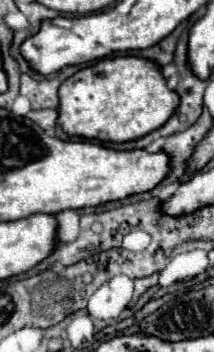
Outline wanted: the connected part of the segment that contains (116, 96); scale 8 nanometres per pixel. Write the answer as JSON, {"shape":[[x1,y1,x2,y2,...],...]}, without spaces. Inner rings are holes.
{"shape":[[116,55,88,63,60,85,58,95,58,123,68,135,112,143,132,141,158,129,180,105,180,97,168,87,162,67,136,55]]}

